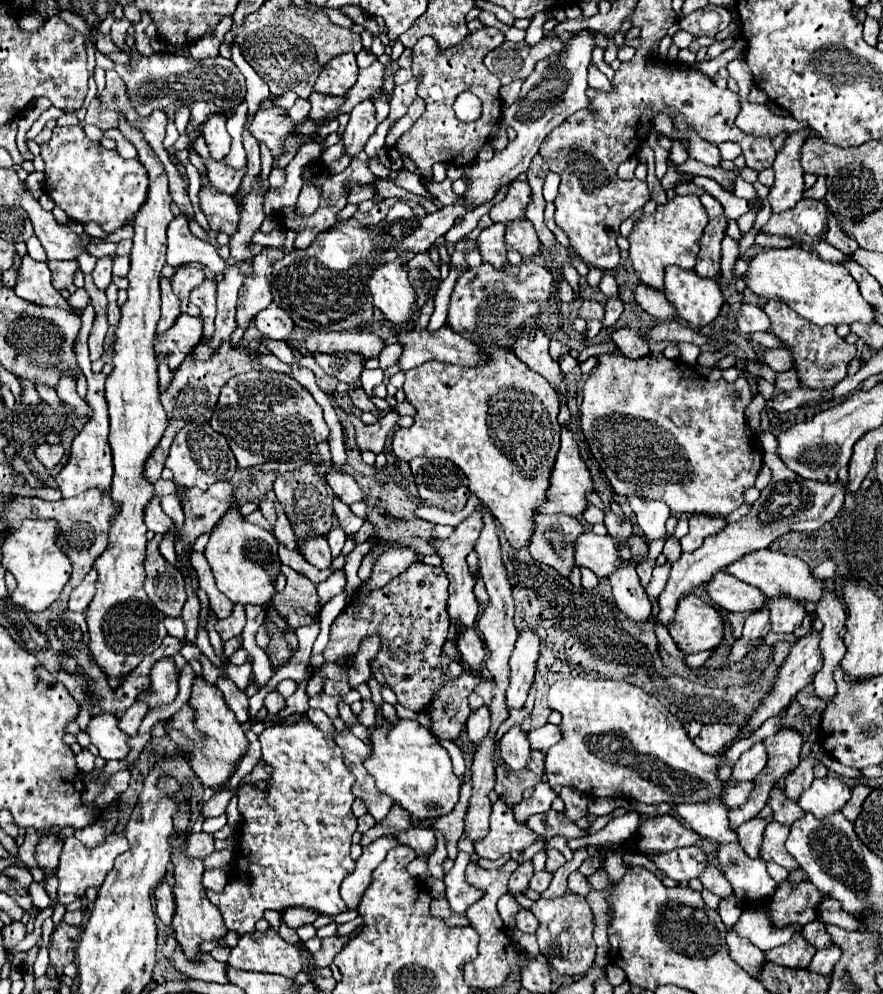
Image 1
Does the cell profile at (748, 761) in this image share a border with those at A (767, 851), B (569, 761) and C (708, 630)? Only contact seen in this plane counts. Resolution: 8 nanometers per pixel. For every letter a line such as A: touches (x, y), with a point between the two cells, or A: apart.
A: apart
B: touches (746, 751)
C: apart

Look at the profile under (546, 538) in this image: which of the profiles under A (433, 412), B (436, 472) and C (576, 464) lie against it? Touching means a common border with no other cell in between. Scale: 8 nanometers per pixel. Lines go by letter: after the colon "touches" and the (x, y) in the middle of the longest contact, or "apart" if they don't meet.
A: touches (534, 530)
B: apart
C: touches (560, 513)

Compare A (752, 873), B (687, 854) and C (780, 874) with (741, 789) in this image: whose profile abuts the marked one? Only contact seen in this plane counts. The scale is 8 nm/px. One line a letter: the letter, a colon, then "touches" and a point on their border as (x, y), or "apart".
A: apart
B: apart
C: apart

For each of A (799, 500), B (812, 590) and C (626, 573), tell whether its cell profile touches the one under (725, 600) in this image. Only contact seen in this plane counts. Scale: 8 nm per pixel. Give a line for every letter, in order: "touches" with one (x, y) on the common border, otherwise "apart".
A: touches (714, 575)
B: touches (747, 583)
C: apart

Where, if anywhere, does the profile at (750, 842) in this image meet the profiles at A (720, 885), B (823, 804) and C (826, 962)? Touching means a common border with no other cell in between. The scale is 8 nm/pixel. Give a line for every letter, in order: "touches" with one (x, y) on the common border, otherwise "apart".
A: apart
B: apart
C: apart

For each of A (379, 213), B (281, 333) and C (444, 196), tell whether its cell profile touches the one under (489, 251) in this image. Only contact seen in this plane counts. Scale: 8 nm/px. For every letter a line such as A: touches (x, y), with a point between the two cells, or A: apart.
A: apart
B: apart
C: apart

